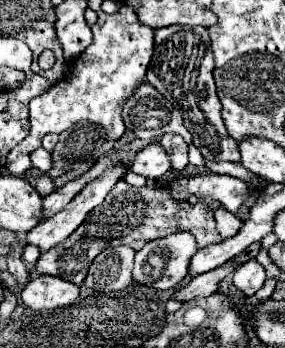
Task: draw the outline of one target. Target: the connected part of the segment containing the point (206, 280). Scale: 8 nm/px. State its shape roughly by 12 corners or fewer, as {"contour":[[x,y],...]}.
{"contour":[[252,243],[244,255],[222,267],[196,275],[172,297],[190,301],[214,295],[218,281],[232,273],[240,263],[254,259],[260,243]]}

